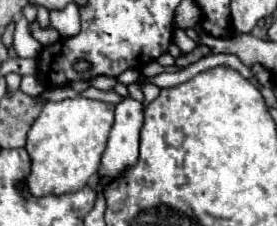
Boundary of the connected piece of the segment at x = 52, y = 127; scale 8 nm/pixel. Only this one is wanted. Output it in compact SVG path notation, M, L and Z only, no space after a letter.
M81 96L61 102L45 102L25 144L25 150L31 156L31 172L27 176L29 192L33 196L63 196L87 186L89 178L99 170L109 130L113 126L113 112L113 104Z

